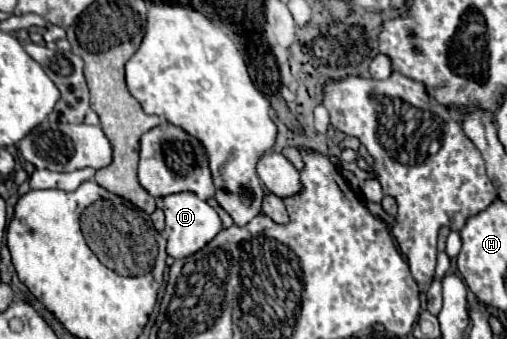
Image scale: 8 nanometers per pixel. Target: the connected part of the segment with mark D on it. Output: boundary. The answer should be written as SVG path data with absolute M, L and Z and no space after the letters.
M179 192L163 198L156 198L157 208L165 215L164 234L167 236L167 254L173 258L187 258L211 242L221 230L221 218L217 212L191 192Z

